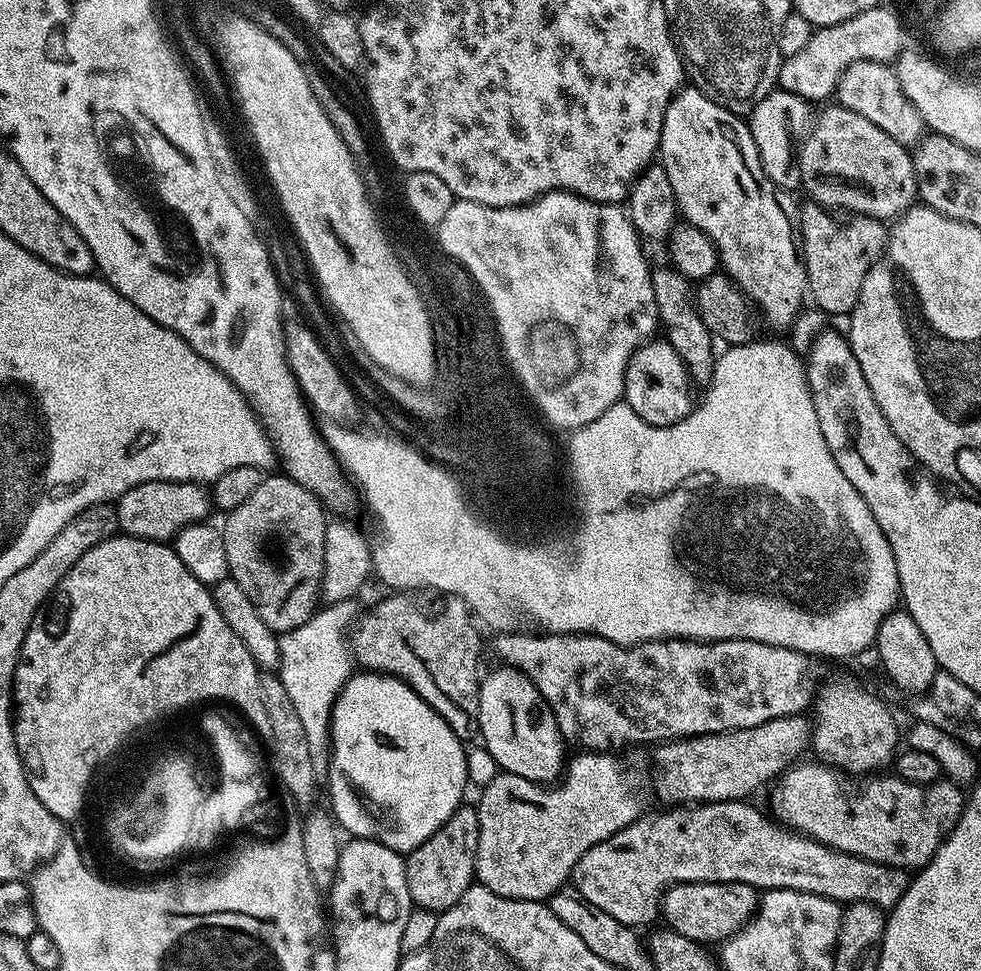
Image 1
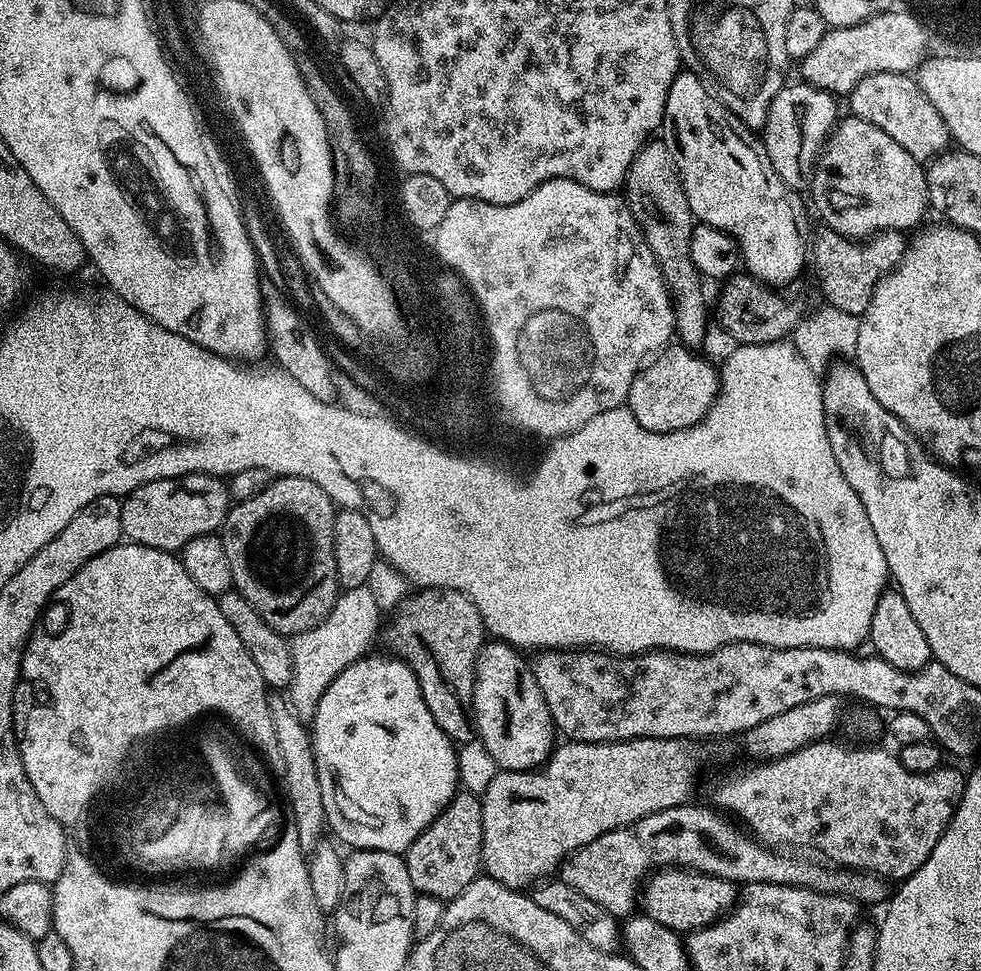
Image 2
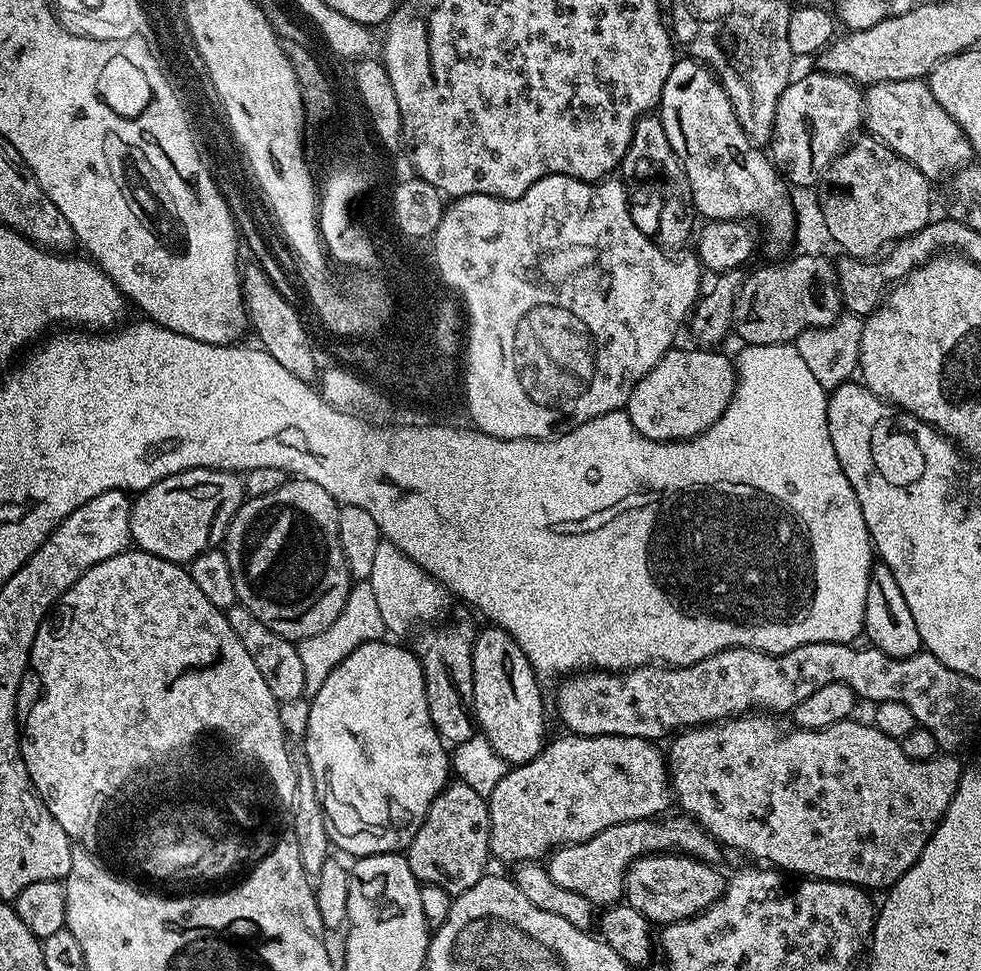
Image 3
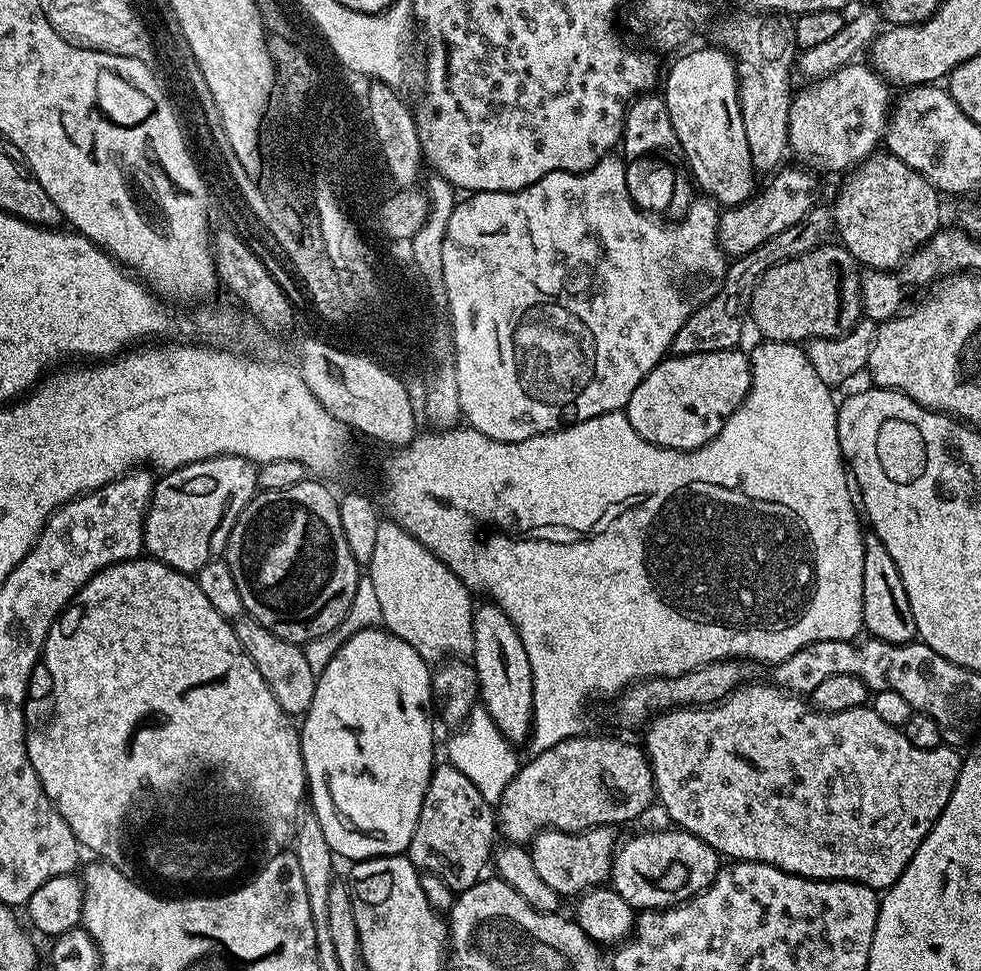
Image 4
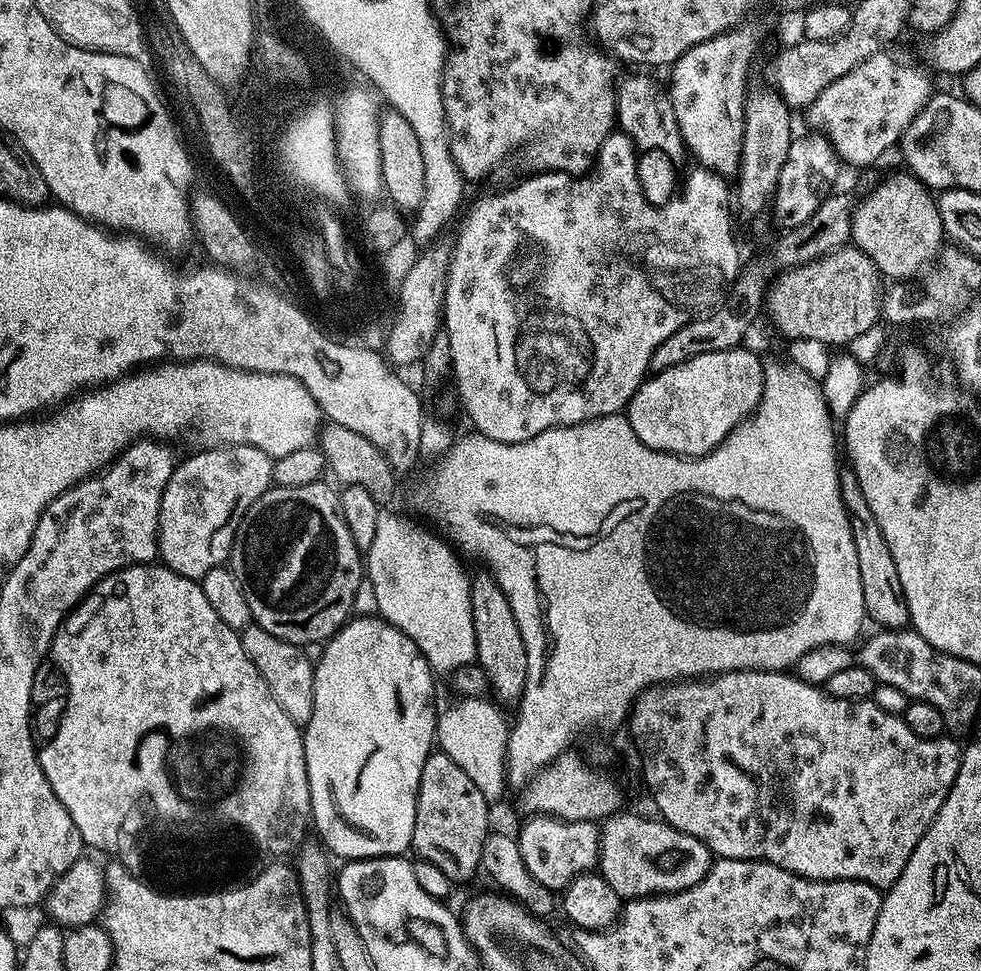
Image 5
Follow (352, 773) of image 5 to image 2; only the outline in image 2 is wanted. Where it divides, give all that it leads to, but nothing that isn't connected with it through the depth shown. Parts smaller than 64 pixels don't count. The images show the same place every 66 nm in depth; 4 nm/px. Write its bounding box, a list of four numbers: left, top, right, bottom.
[310,654,460,854]

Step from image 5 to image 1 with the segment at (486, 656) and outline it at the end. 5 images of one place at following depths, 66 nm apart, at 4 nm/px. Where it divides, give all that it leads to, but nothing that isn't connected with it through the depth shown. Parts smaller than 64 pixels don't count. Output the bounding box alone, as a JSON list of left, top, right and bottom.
[476,666,566,786]

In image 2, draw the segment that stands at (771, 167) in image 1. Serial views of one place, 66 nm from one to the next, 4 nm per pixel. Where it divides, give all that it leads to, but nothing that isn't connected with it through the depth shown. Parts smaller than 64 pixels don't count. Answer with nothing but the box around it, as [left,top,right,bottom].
[762,82,838,190]

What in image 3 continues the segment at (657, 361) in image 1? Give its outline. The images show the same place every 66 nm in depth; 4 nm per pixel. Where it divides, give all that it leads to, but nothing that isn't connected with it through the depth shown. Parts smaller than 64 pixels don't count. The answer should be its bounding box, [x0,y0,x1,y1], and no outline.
[626,346,736,440]

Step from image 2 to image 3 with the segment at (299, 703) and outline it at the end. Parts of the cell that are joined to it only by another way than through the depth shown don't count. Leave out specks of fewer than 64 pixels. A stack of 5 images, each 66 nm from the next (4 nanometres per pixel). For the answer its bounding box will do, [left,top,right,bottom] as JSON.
[296,579,386,694]

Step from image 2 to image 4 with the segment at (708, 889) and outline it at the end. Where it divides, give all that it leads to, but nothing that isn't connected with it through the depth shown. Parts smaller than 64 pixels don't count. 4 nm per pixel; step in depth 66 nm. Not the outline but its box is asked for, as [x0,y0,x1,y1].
[610,830,722,910]

